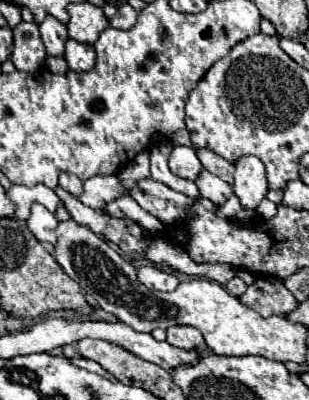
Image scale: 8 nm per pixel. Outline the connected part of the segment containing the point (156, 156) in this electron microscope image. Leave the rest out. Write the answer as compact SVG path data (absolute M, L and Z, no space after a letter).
M162 142L162 144L156 144L154 148L150 148L150 178L156 180L156 182L162 182L166 184L168 188L176 190L176 192L182 192L190 198L198 198L200 192L198 192L198 186L190 180L182 180L180 176L174 176L168 168L168 154L172 152L172 144L170 142Z

